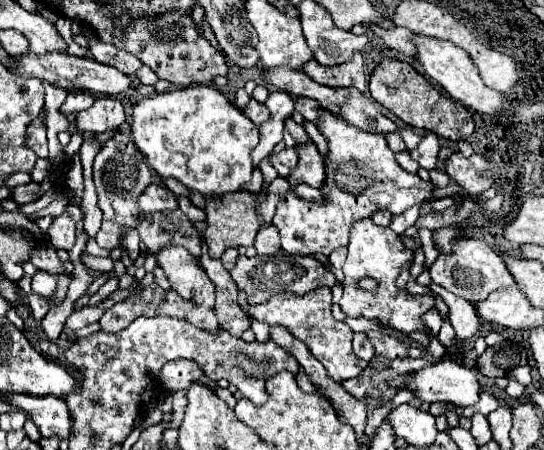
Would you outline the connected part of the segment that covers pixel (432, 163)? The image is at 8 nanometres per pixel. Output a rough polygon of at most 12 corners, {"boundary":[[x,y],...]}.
{"boundary":[[422,133],[422,141],[410,151],[424,169],[436,167],[438,137]]}

